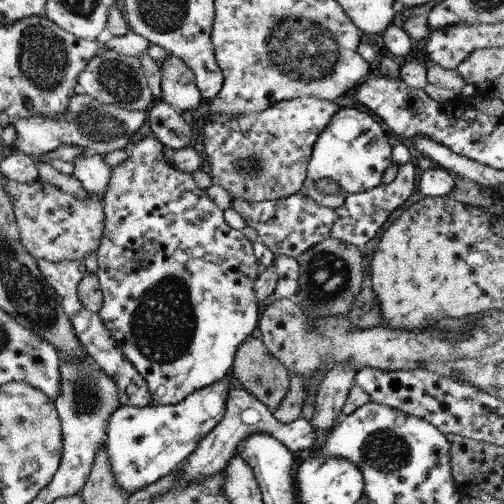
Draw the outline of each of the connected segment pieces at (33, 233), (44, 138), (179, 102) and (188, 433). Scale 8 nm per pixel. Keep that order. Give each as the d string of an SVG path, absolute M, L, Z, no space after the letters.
M6 180L8 196L15 207L15 217L19 223L23 244L38 261L66 262L83 261L84 256L97 252L106 230L106 207L104 201L89 196L86 200L65 193L56 185L38 180L32 184L22 184Z
M75 93L62 120L35 115L32 118L14 120L12 125L16 139L12 148L35 159L42 159L44 154L56 150L60 144L76 145L85 151L106 155L115 150L125 150L124 146L132 140L132 136L142 130L140 126L144 124L144 120L144 110L130 111L116 104L104 104L86 94Z
M169 55L160 67L162 100L181 113L195 110L202 104L202 98L194 72L177 56Z
M220 380L172 406L119 406L110 418L105 446L120 488L135 493L178 469L178 464L182 464L222 422L233 382Z

